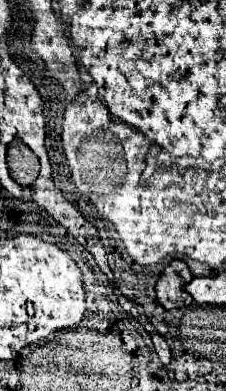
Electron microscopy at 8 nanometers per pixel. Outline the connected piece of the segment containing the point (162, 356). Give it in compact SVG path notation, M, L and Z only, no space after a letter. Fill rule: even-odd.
M159 334L152 335L152 341L160 361L163 365L168 365L172 360L172 351L166 340L160 341L160 339L164 338ZM168 359L170 359L170 361L168 361Z

